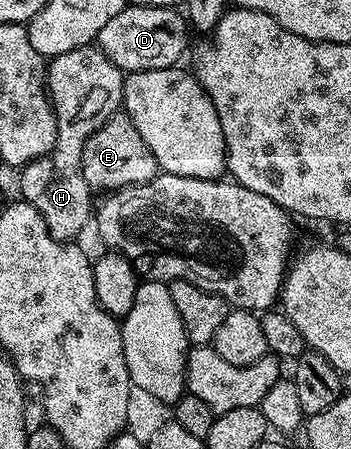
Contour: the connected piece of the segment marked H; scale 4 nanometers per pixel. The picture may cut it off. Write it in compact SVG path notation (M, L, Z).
M96 44L62 52L47 63L46 85L56 117L56 143L51 154L27 162L19 167L18 174L19 197L46 220L46 228L50 228L54 240L72 242L87 226L89 229L93 221L94 191L82 176L82 148L86 140L121 109L125 77L125 71L119 70Z

